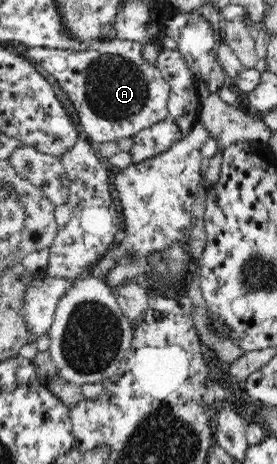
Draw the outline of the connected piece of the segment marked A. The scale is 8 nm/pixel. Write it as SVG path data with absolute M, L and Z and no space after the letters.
M113 39L107 42L102 41L94 48L84 51L50 48L20 48L20 50L25 57L40 64L50 75L54 75L78 111L80 126L84 129L82 134L92 143L95 141L100 144L133 137L139 131L148 129L168 117L170 85L163 79L156 63L144 58L144 47L145 45L140 41Z

